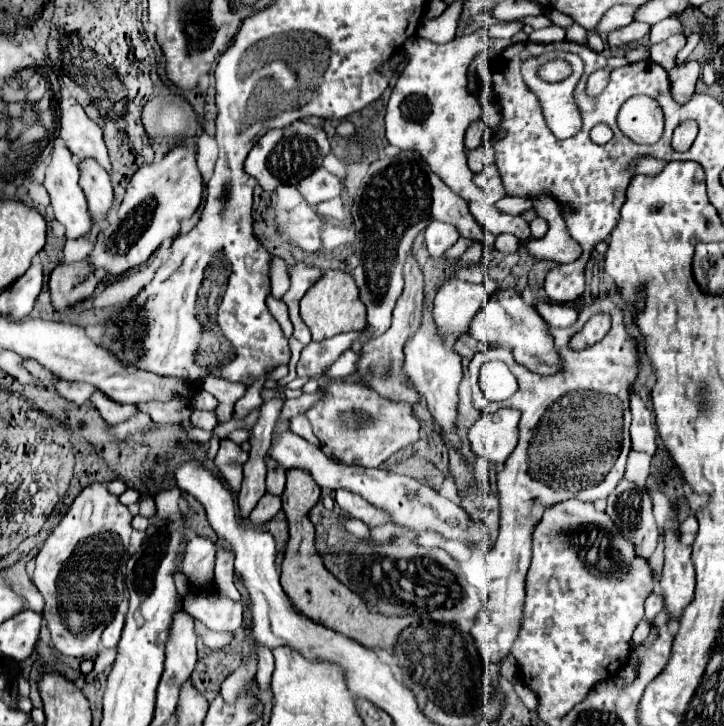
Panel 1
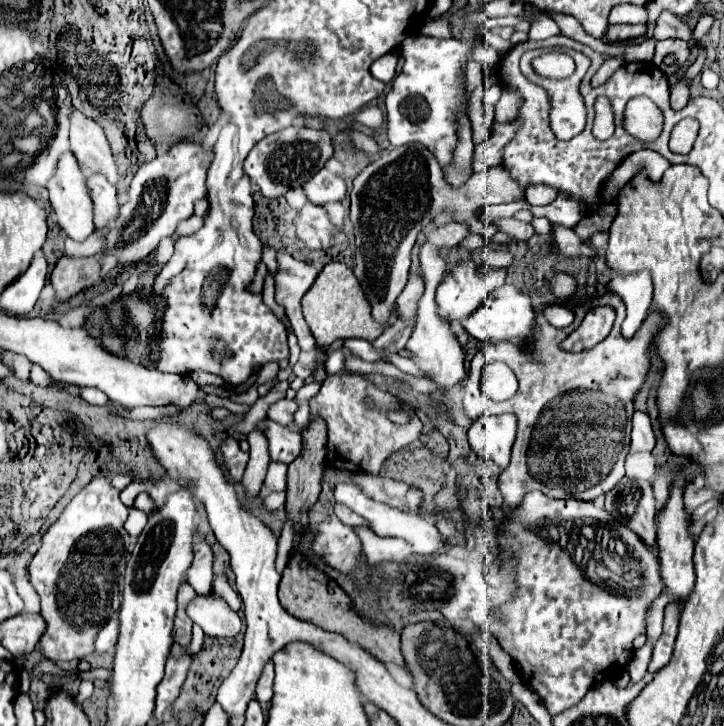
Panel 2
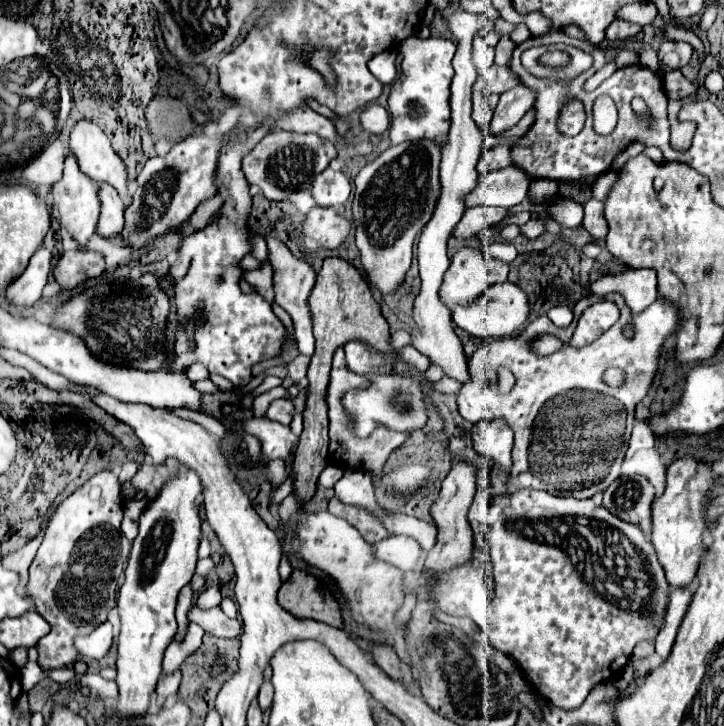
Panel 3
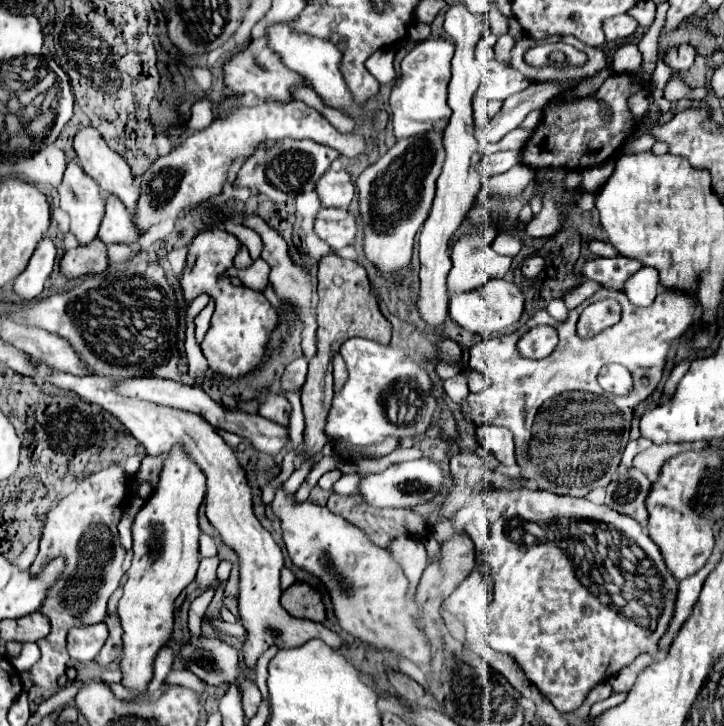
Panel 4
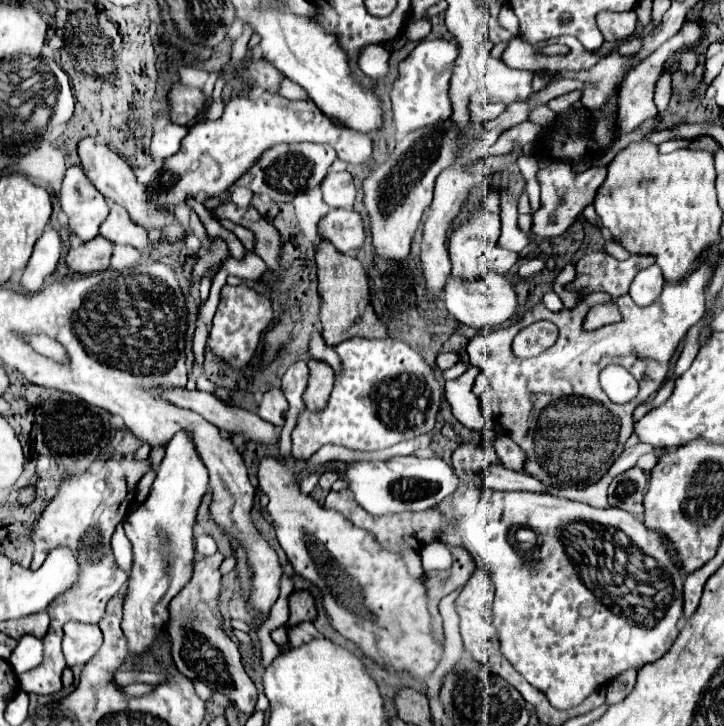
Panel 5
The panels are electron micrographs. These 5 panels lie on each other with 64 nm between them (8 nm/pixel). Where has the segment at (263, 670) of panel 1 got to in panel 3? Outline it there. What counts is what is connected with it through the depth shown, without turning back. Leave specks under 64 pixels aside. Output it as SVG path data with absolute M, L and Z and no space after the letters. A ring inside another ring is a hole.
M264 680L262 686L260 686L260 692L258 692L258 702L260 702L260 708L262 708L262 710L270 708L270 704L272 704L272 694L274 694L274 688L272 688L270 680Z

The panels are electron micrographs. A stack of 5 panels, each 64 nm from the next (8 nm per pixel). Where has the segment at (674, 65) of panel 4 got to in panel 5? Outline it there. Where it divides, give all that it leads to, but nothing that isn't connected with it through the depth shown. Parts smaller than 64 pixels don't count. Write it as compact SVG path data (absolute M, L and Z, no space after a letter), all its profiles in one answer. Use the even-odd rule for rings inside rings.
M688 48L688 50L680 52L680 54L678 54L678 64L680 64L680 70L682 70L682 72L688 72L688 74L690 74L690 72L696 68L696 64L698 64L694 50Z

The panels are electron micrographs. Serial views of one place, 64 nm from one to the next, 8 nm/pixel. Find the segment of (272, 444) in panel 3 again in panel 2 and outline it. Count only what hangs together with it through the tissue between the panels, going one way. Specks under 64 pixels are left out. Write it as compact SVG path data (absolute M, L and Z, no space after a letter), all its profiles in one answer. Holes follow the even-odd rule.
M262 420L258 424L258 428L262 428L268 436L270 458L274 462L290 464L292 460L296 460L302 454L304 442L302 442L302 434L298 430L292 430L288 426L280 426L272 420Z

